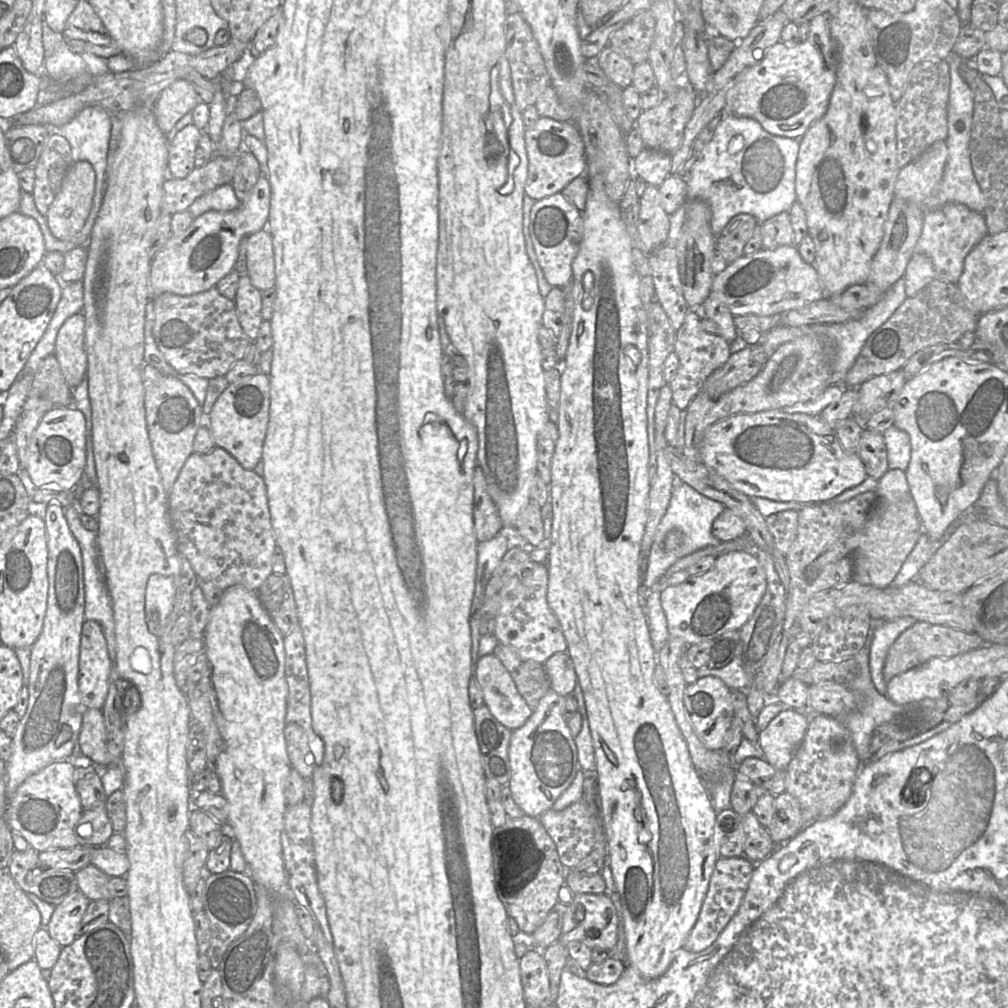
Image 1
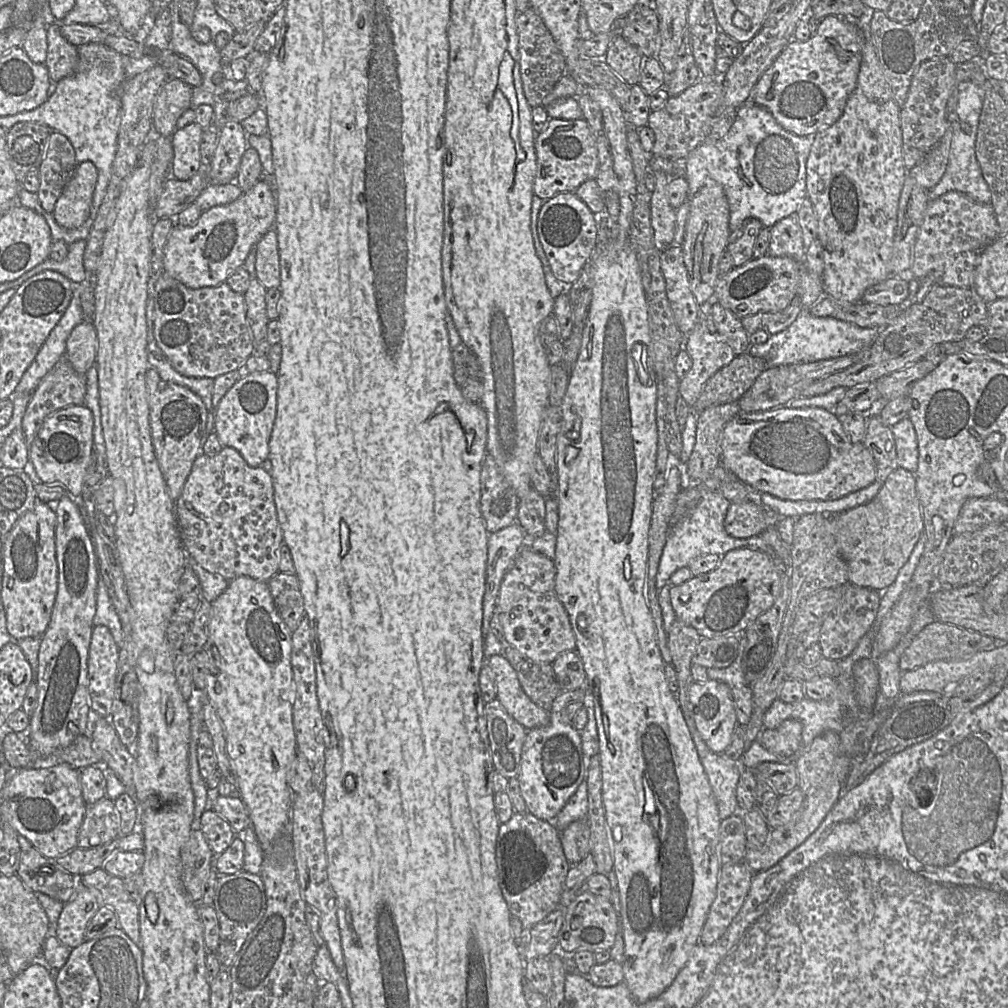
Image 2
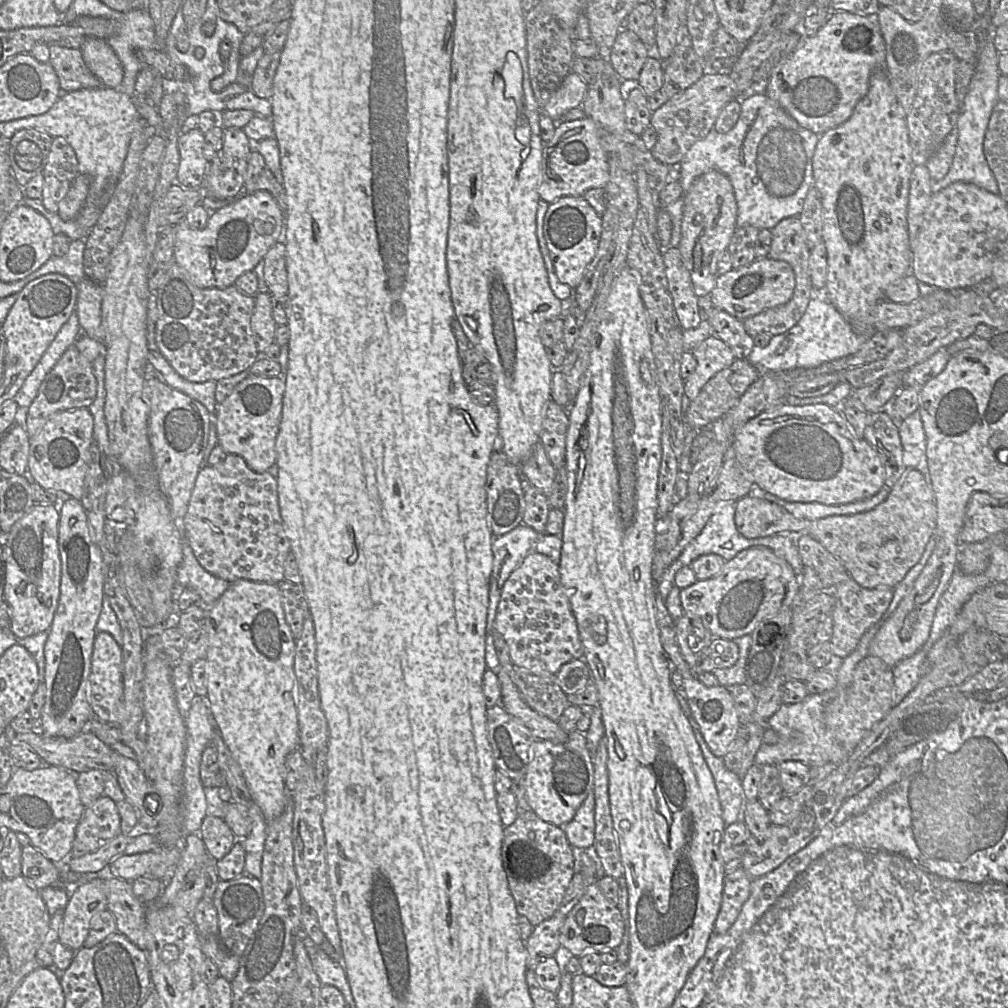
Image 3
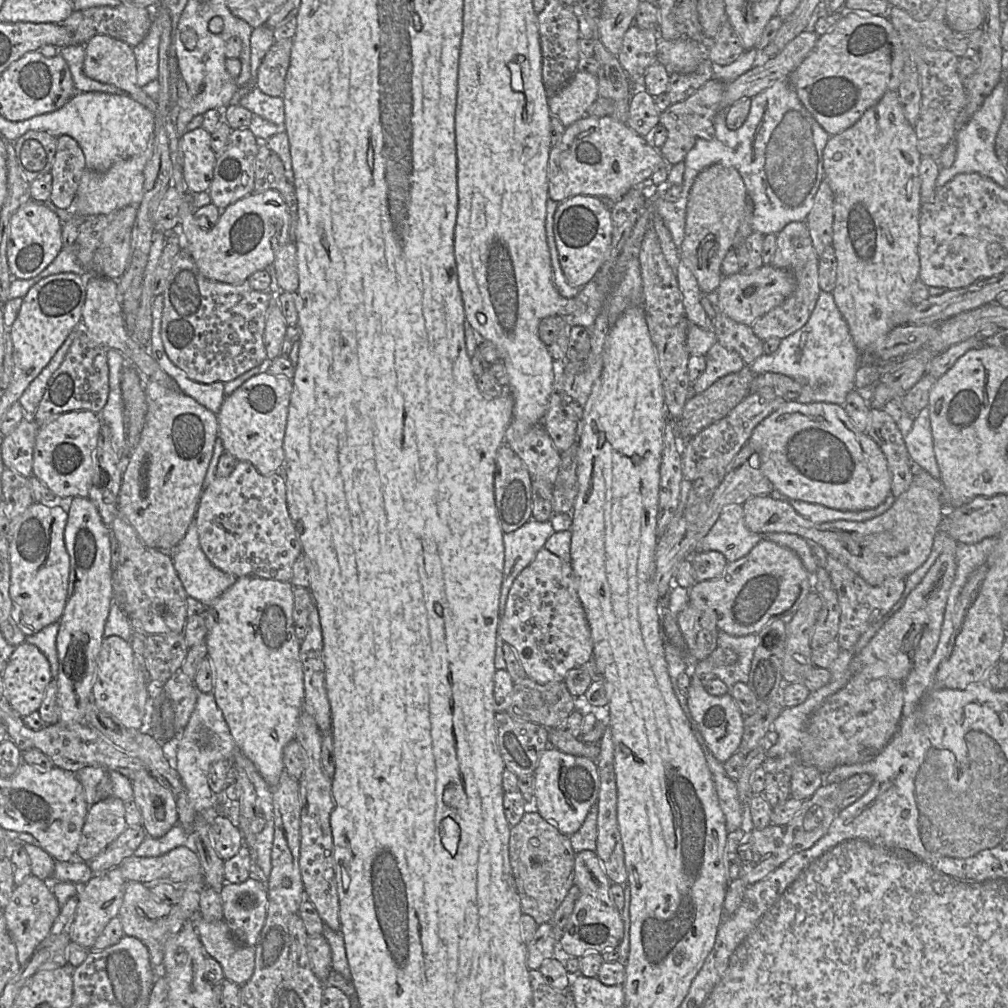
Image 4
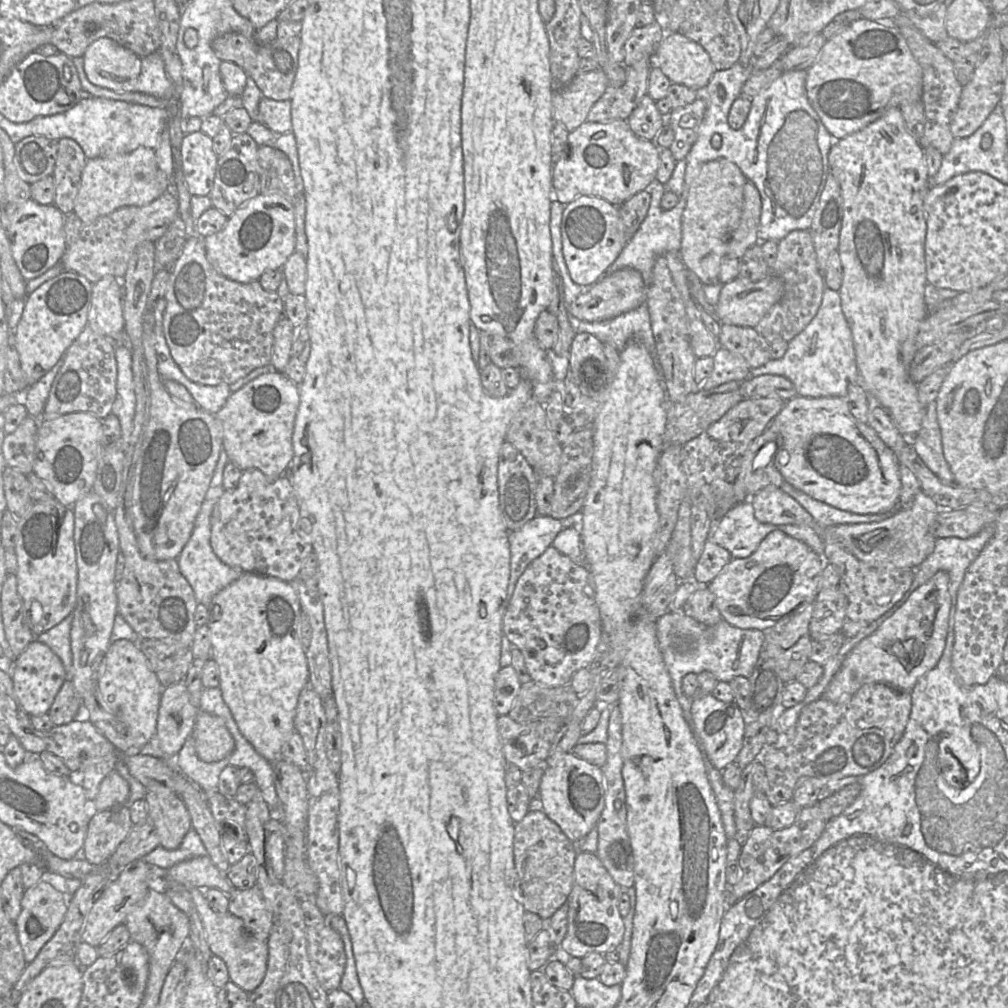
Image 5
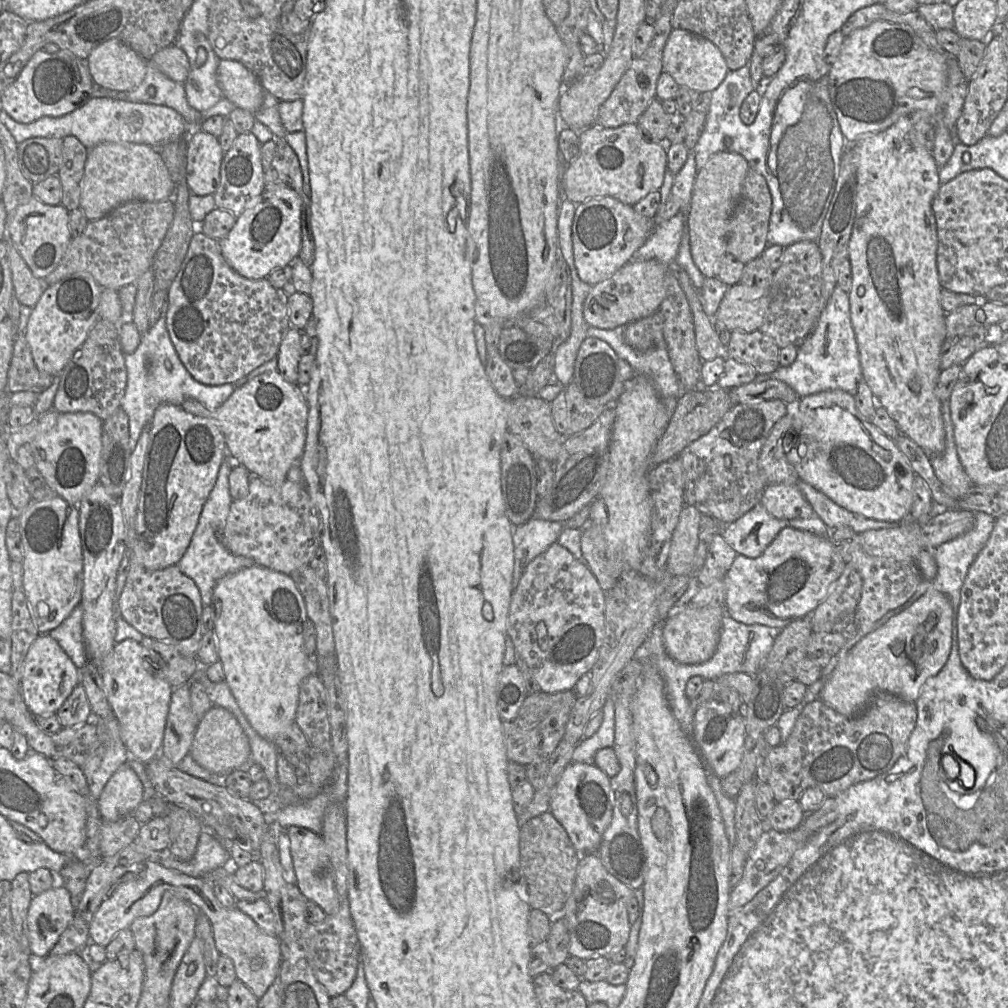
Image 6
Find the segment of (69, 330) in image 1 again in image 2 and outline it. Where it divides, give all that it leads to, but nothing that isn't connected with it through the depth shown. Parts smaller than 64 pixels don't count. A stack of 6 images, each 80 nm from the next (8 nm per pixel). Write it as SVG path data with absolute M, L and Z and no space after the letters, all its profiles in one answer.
M83 320L68 337L64 357L76 372L86 374L95 364L97 347L98 338L92 322Z

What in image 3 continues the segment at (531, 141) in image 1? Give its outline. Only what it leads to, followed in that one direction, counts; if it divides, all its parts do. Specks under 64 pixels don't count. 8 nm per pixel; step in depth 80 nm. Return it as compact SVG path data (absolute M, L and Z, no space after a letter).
M587 116L556 122L554 136L543 145L541 199L551 204L564 196L583 196L590 189L604 189L610 179L610 166L598 139L598 125Z

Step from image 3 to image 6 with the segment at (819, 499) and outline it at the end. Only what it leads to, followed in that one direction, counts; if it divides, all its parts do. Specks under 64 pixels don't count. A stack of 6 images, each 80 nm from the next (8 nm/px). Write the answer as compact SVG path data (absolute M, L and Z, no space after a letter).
M831 390L799 398L794 405L790 405L790 413L781 418L771 429L765 442L769 451L776 447L777 442L780 438L784 437L783 434L788 429L789 432L787 433L787 436L792 440L792 447L789 452L786 452L787 460L789 463L794 465L801 481L811 485L819 492L825 494L837 505L850 512L887 522L902 522L910 518L910 511L913 504L913 482L915 478L915 472L913 471L908 458L898 449L895 442L859 413L852 394L842 390Z

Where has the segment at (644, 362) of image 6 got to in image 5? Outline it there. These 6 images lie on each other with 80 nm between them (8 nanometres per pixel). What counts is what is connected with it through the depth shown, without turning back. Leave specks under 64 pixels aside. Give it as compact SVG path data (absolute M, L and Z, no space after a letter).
M645 303L614 318L598 322L583 321L570 316L570 324L575 333L593 334L602 343L610 344L618 351L630 343L639 343L654 355L655 341Z

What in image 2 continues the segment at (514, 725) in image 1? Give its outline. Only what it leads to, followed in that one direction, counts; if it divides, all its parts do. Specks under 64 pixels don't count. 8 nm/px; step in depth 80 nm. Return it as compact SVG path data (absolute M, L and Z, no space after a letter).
M493 655L486 659L485 665L494 677L496 700L512 719L527 730L544 727L549 723L549 712L528 698L519 684L516 671L505 657Z

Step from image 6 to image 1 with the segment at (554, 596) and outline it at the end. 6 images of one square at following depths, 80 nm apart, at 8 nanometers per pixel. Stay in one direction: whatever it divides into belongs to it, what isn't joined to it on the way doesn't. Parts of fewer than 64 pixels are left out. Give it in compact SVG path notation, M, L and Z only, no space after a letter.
M514 545L505 553L485 587L480 609L499 593L494 636L500 643L512 648L523 661L544 664L555 653L567 651L560 623L547 602L548 578L547 562L534 561L528 545Z

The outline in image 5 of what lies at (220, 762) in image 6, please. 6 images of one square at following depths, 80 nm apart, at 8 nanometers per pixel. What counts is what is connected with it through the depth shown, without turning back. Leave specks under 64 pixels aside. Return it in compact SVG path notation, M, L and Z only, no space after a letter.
M198 712L192 738L197 756L207 763L225 759L235 748L224 720L207 712Z

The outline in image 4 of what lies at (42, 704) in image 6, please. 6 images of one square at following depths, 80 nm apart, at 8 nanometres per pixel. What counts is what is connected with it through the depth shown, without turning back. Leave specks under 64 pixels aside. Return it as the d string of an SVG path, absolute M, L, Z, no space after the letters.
M26 642L15 647L2 672L2 678L6 699L22 717L38 711L48 686L54 681L46 656L37 646Z

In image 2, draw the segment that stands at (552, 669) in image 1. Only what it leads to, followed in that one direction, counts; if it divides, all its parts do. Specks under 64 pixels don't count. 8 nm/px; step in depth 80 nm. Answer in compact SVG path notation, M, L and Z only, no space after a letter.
M576 650L561 653L551 665L561 692L584 688L585 671Z

